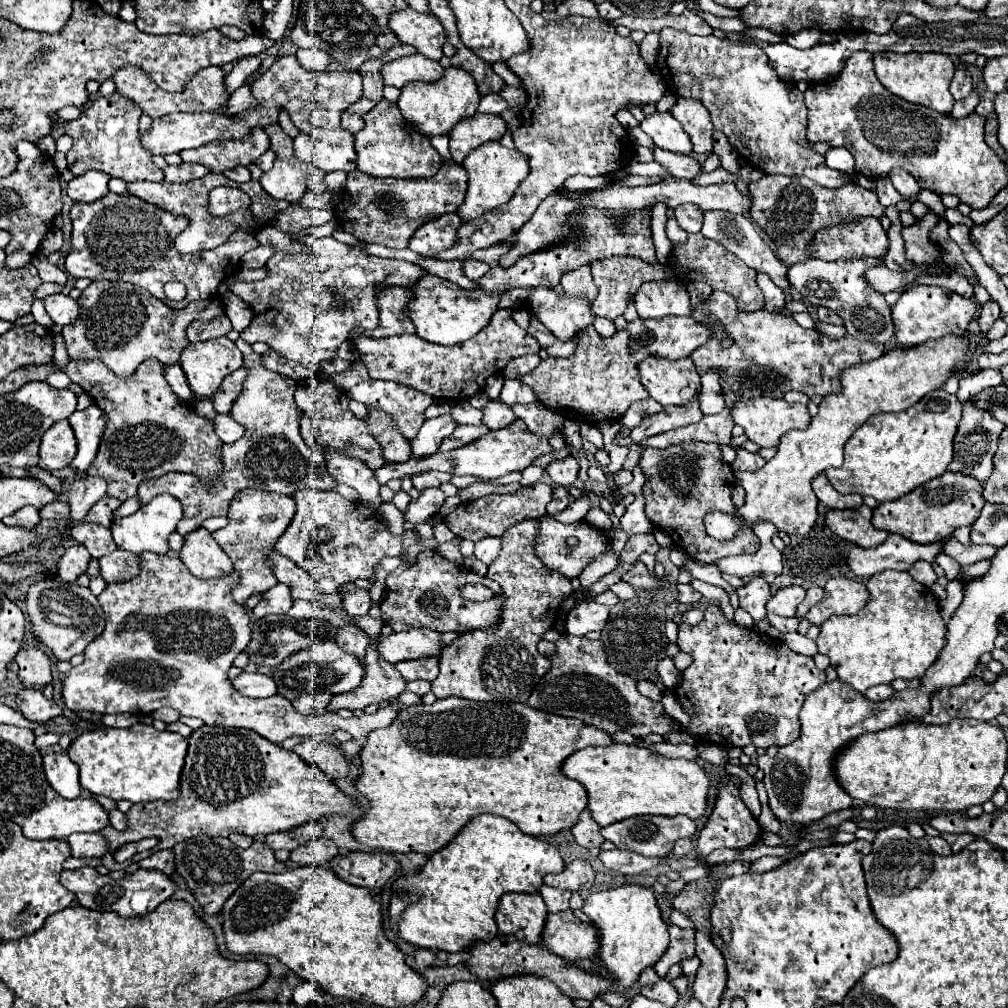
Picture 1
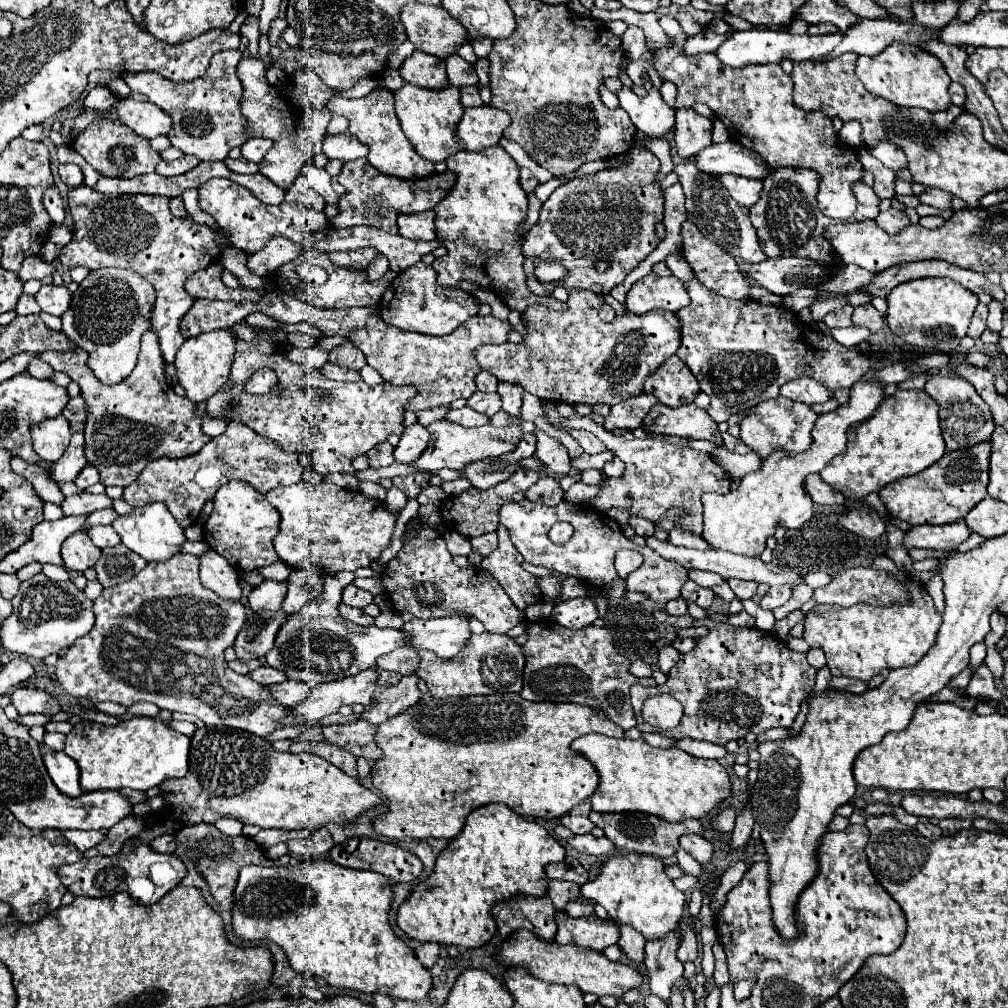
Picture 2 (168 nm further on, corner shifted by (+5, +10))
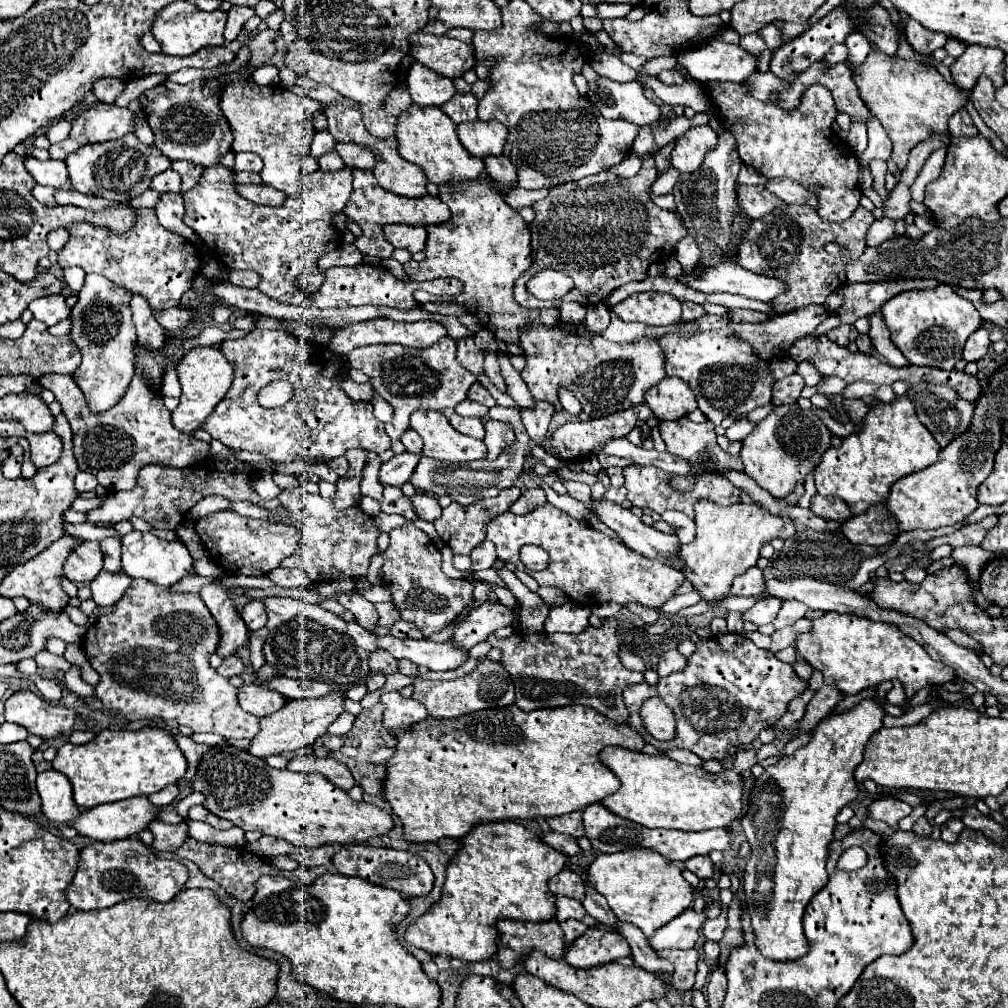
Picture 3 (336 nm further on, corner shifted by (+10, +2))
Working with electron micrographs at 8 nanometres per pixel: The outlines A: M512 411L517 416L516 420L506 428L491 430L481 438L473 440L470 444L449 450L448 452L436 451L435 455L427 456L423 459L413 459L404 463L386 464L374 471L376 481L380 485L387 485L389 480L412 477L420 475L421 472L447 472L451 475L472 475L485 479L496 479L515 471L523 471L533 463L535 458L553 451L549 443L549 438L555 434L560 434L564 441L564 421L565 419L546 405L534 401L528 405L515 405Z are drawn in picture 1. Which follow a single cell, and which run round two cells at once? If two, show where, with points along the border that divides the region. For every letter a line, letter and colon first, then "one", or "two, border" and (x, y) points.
A: two, border (516, 417), (529, 431), (545, 435), (548, 438)

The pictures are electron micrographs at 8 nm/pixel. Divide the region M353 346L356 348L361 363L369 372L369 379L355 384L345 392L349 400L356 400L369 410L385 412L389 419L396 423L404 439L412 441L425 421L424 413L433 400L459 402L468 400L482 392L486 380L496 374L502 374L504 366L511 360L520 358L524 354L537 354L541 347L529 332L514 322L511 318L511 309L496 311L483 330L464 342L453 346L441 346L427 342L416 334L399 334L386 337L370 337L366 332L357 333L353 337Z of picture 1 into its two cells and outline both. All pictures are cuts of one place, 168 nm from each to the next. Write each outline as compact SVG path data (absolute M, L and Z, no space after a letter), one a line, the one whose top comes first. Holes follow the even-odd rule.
M511 309L496 311L479 334L453 346L430 343L416 334L370 337L366 332L353 337L353 346L368 370L369 378L393 380L415 388L433 400L451 402L472 398L484 390L488 378L502 374L508 362L524 354L537 354L541 349L537 340L514 322Z
M372 378L355 384L345 394L349 400L356 400L369 410L377 409L377 411L385 412L385 415L389 416L389 419L393 420L393 423L396 423L397 428L401 430L401 436L408 441L412 441L420 427L423 426L424 413L433 401L430 396L416 391L415 388L409 388L409 386L393 380L374 380Z

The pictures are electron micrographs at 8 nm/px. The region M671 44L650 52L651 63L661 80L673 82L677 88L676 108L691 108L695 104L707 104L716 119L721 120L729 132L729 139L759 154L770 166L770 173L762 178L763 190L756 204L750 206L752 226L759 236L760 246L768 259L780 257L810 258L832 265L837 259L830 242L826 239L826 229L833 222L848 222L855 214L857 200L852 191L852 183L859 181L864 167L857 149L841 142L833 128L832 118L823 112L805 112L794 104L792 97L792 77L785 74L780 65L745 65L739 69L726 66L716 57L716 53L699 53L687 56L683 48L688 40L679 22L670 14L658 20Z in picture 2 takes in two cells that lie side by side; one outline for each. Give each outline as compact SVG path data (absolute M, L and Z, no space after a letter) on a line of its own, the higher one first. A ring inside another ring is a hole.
M670 14L663 15L658 20L671 44L657 51L650 52L651 63L658 72L661 80L673 82L677 88L676 108L691 108L695 104L707 104L716 119L721 120L729 132L729 139L739 142L742 146L759 154L767 166L779 168L792 166L795 168L808 168L819 174L820 181L816 200L818 208L825 216L835 222L848 222L855 214L857 200L852 191L852 183L859 181L863 175L864 167L857 154L857 149L841 142L839 135L833 128L832 118L823 112L805 112L794 104L792 97L792 77L785 74L780 65L745 65L739 69L726 66L716 57L716 53L699 53L687 56L683 48L688 40L679 22Z
M780 166L770 169L766 178L762 178L763 190L756 204L750 206L749 214L752 226L759 236L760 246L768 259L780 257L810 258L810 261L821 261L826 265L832 265L837 259L830 242L826 239L826 229L833 224L832 218L828 218L818 208L816 195L818 194L820 176L815 170L808 168L795 168L792 166Z

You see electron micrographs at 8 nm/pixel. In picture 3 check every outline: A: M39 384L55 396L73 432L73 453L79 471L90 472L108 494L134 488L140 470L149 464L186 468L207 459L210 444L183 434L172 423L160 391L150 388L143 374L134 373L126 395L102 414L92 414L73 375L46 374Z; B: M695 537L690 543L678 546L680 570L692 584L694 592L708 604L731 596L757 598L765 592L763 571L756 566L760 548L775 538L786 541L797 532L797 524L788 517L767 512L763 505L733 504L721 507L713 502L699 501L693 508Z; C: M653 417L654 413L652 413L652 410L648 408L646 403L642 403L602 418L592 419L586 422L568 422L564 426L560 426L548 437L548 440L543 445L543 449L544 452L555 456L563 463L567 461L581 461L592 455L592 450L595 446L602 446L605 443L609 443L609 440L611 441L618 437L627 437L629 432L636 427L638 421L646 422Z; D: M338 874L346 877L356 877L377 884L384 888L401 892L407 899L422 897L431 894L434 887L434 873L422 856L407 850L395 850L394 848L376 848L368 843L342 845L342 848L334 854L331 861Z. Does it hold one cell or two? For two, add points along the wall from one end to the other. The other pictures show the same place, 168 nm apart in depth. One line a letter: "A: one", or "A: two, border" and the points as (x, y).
A: one
B: two, border (755, 566), (753, 565), (748, 568), (732, 581), (729, 594)
C: one
D: one

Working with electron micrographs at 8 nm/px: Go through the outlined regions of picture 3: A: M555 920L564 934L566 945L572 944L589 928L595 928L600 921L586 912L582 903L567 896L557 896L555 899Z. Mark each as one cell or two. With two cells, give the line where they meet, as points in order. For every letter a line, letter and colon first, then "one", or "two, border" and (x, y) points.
A: two, border (559, 923), (566, 918), (572, 918), (589, 927)

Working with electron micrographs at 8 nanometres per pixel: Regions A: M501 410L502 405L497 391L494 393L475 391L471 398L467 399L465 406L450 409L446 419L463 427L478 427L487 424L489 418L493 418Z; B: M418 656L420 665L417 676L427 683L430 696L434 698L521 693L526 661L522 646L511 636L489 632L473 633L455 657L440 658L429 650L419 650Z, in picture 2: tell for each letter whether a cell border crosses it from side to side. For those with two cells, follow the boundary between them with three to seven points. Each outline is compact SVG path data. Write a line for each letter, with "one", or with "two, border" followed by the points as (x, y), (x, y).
A: two, border (465, 405), (483, 413), (488, 418)
B: one

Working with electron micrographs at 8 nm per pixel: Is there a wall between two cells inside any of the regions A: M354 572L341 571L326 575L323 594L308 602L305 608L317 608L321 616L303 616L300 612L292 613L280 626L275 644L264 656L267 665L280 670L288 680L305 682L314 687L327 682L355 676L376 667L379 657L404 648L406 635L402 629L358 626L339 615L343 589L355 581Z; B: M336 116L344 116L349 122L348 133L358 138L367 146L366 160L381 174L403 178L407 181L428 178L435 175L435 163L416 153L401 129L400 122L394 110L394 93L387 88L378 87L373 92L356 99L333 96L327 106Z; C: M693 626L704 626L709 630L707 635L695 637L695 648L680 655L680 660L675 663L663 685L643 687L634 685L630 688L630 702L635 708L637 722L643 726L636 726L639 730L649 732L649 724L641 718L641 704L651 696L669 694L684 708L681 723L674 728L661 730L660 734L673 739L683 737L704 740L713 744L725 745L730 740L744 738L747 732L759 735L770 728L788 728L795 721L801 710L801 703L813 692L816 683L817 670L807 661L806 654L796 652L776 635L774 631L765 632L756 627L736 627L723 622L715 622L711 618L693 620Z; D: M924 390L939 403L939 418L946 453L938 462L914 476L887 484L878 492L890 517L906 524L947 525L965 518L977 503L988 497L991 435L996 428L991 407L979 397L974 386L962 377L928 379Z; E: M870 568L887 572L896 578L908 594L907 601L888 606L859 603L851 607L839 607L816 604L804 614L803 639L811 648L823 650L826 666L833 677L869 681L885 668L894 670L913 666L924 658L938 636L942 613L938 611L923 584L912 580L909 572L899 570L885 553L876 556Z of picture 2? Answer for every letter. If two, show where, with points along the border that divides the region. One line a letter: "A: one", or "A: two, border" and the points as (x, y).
A: one
B: one
C: one
D: two, border (989, 442), (982, 441), (968, 447), (946, 452)
E: one

